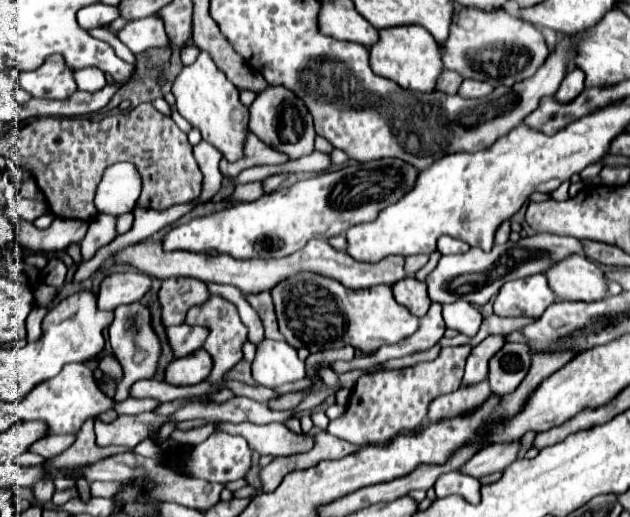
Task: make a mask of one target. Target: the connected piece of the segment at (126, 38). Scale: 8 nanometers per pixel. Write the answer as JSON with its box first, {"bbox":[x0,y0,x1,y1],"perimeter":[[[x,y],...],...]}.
{"bbox":[116,16,168,54],"perimeter":[[[158,16],[132,20],[122,30],[116,32],[116,36],[134,52],[140,54],[148,48],[166,48],[168,36],[164,32],[164,24]]]}

